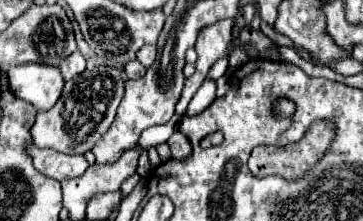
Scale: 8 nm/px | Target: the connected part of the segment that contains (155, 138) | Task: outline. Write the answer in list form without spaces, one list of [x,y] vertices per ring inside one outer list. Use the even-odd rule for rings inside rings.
[[[174,115],[174,119],[170,119],[168,123],[160,125],[160,127],[150,127],[142,133],[140,137],[140,147],[152,147],[152,145],[160,145],[160,143],[166,143],[168,137],[176,131],[178,127],[178,121],[180,121],[180,115]]]

